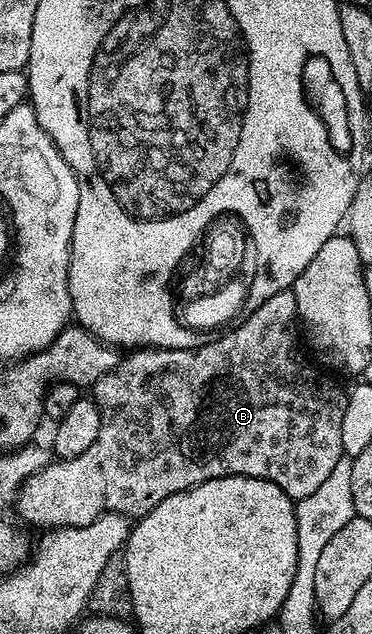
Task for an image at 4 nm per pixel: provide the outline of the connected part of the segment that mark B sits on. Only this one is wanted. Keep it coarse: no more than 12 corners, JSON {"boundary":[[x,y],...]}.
{"boundary":[[291,290],[190,349],[136,349],[98,437],[18,488],[48,529],[227,475],[310,497],[345,388]]}

